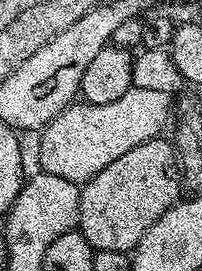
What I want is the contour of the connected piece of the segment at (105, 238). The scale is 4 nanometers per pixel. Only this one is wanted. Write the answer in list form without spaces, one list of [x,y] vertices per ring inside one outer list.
[[[158,136],[143,144],[130,148],[129,152],[120,156],[107,168],[102,168],[92,179],[82,183],[79,191],[79,233],[85,236],[91,249],[105,252],[121,252],[126,254],[134,251],[139,242],[161,220],[161,216],[174,206],[181,198],[180,166],[177,161],[175,147],[166,137]]]

